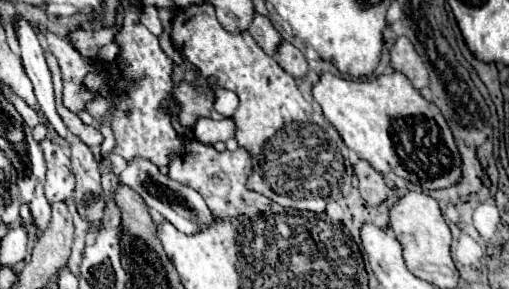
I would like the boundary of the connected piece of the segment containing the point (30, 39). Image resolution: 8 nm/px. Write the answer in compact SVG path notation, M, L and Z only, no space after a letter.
M18 17L16 19L16 37L18 37L18 43L20 43L20 57L22 57L22 63L24 63L24 69L26 69L26 75L30 77L32 85L34 85L34 93L36 93L36 99L46 115L46 119L50 121L52 129L64 137L66 127L62 123L62 119L58 117L56 113L56 103L54 103L54 91L52 91L52 79L50 79L50 69L44 61L44 53L42 53L42 47L40 47L40 41L36 37L36 31L34 27Z

